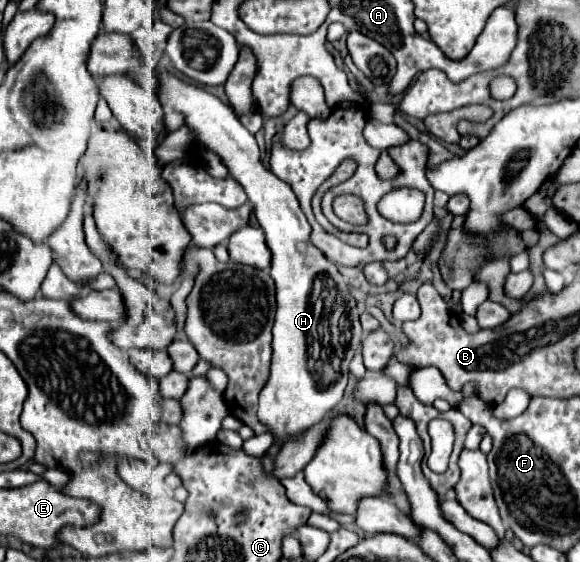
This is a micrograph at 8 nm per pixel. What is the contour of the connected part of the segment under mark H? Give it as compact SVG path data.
M163 74L159 78L159 84L161 84L159 88L161 104L171 106L173 110L181 112L185 116L185 126L197 132L197 142L213 150L229 168L229 174L245 188L249 202L255 206L255 216L265 232L267 246L273 252L271 276L277 286L277 316L275 316L275 326L273 326L271 376L259 394L259 420L269 426L269 432L279 438L279 444L285 444L289 436L311 428L311 424L317 424L319 420L323 420L341 402L343 390L347 386L349 362L355 356L357 348L361 346L361 338L363 338L357 302L349 290L349 284L337 270L337 266L331 260L327 260L327 256L323 256L323 252L315 248L315 244L311 244L309 240L311 226L307 218L303 216L293 190L289 188L289 184L275 178L273 172L269 172L261 164L255 136L239 122L239 116L213 94L205 92L203 88L195 84L181 82L179 78L171 74Z

